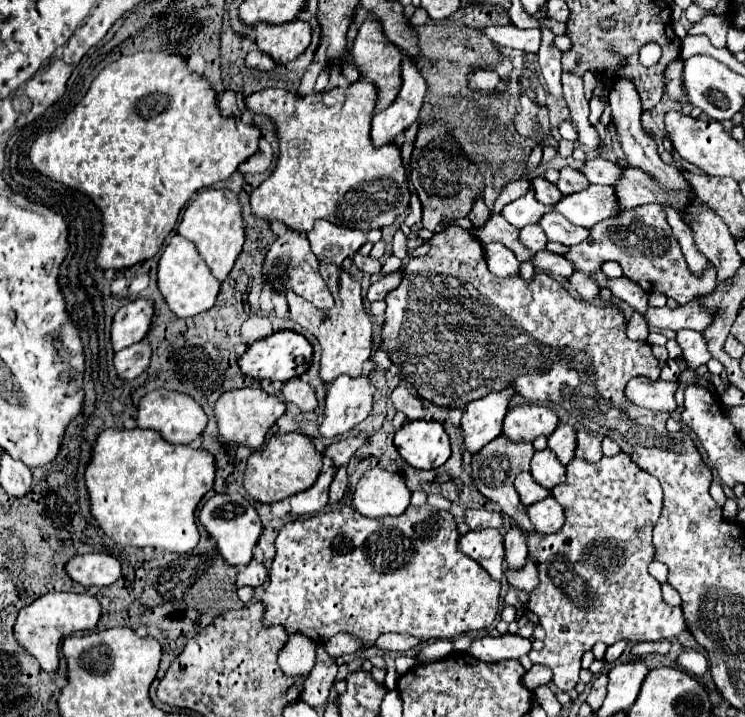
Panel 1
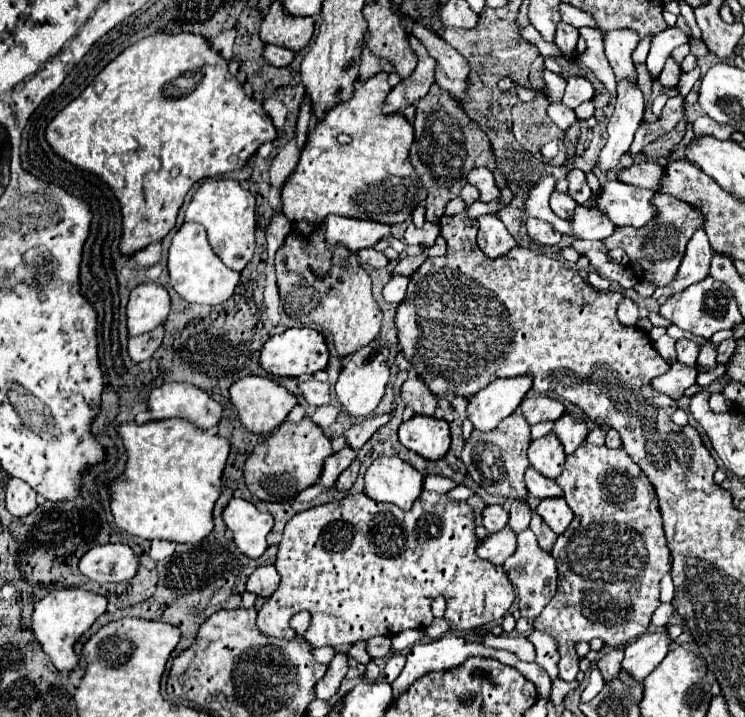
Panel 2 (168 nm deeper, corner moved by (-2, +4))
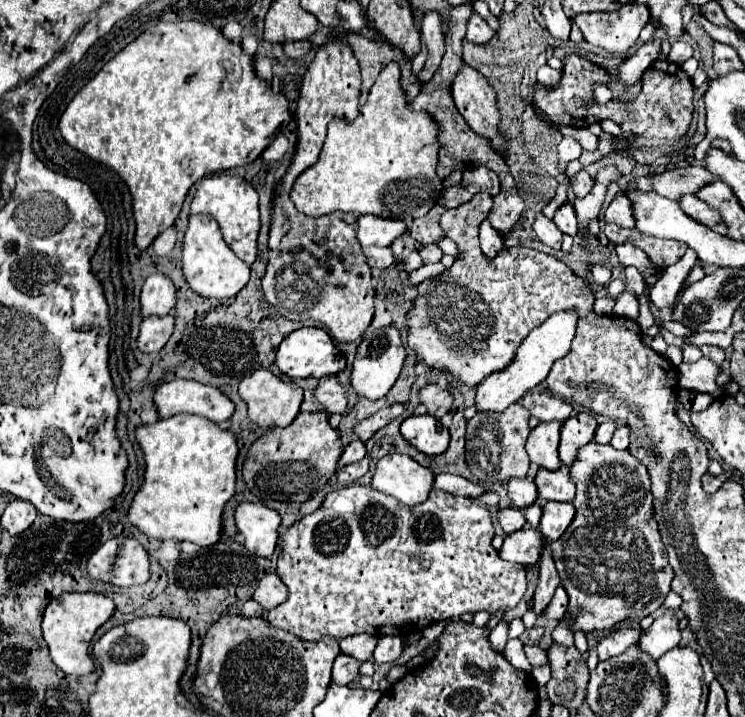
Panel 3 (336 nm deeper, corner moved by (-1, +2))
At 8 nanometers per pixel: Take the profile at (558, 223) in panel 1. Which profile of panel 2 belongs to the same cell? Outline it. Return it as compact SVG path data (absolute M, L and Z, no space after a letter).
M578 205L574 215L568 219L572 227L574 239L590 239L590 241L600 241L604 237L610 237L614 231L614 223L608 221L600 211L592 211L584 205Z

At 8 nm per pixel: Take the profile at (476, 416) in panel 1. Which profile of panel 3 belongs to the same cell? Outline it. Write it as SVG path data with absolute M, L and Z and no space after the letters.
M569 309L569 311L553 313L547 321L543 321L539 327L535 327L535 329L525 337L525 341L517 347L511 365L507 365L507 367L501 369L499 373L491 373L491 375L485 377L485 381L477 387L477 401L475 401L477 409L479 409L479 411L499 413L499 411L507 409L511 403L517 403L527 391L531 391L537 383L541 383L541 381L549 375L553 363L569 353L571 341L573 341L573 337L575 337L577 319L579 319L579 315L575 313L575 309Z

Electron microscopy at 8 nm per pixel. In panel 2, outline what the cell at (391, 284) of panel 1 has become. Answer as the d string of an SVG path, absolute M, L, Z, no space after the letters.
M422 255L422 257L404 257L404 259L400 259L398 263L396 263L396 267L392 269L392 277L398 277L398 275L412 275L418 267L420 267L420 263L422 261L426 261L426 257Z

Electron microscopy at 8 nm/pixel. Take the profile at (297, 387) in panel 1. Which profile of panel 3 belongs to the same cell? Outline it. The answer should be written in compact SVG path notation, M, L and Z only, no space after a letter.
M335 375L329 379L323 379L323 383L315 391L315 397L317 397L317 401L321 401L321 405L327 413L343 413L347 407L345 387L337 381Z

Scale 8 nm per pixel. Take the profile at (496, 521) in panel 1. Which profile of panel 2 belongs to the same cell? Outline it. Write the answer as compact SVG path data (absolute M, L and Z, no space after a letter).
M488 505L482 511L482 525L488 533L494 533L508 525L508 513L502 509L502 505Z

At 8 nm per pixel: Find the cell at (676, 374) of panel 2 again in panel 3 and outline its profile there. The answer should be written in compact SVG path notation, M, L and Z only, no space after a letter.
M701 357L695 363L681 363L677 367L679 371L679 387L689 391L701 391L701 393L715 393L717 391L717 375L723 371L713 361Z

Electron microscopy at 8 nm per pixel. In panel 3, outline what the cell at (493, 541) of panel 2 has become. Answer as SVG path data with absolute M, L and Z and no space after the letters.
M519 529L517 533L511 533L505 539L499 555L511 563L537 565L543 551L545 551L543 535L537 529Z

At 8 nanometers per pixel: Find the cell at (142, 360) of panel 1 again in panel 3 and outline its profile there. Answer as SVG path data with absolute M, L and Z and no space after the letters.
M167 313L165 317L147 317L141 323L141 333L137 345L143 353L157 353L169 341L175 327L175 313Z

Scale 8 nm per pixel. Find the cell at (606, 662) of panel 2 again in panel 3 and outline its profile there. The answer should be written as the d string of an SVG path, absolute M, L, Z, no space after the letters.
M629 627L611 631L609 635L605 635L599 641L599 647L597 647L599 659L609 659L613 655L621 655L629 645L635 645L639 641L639 635L641 635L641 629L629 629Z

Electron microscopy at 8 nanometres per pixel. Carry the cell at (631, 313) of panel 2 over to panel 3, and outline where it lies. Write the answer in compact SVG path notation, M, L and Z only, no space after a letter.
M621 293L617 297L617 305L613 309L615 315L619 317L625 317L625 319L637 319L639 317L639 299L633 295L633 293Z

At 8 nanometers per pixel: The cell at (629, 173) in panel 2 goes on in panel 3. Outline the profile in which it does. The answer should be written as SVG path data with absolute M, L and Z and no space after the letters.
M687 165L687 167L671 167L661 175L651 177L653 189L667 197L667 199L677 199L687 193L697 193L697 189L711 185L713 181L719 181L719 177L713 177L705 167L701 165Z

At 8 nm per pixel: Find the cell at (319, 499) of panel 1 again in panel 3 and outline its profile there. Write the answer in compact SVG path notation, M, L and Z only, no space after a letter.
M353 439L353 441L345 447L345 451L343 451L341 459L339 459L339 465L341 465L341 467L343 467L343 465L349 465L351 461L359 461L359 459L363 459L365 455L367 455L365 443L363 443L361 439Z

